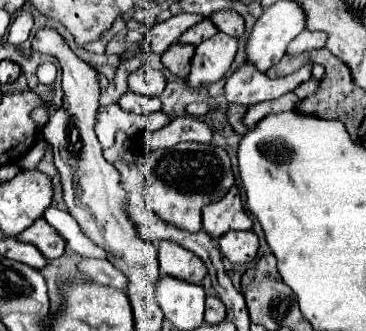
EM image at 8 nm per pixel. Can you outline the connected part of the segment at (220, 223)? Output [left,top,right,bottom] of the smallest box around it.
[203,187,251,237]

